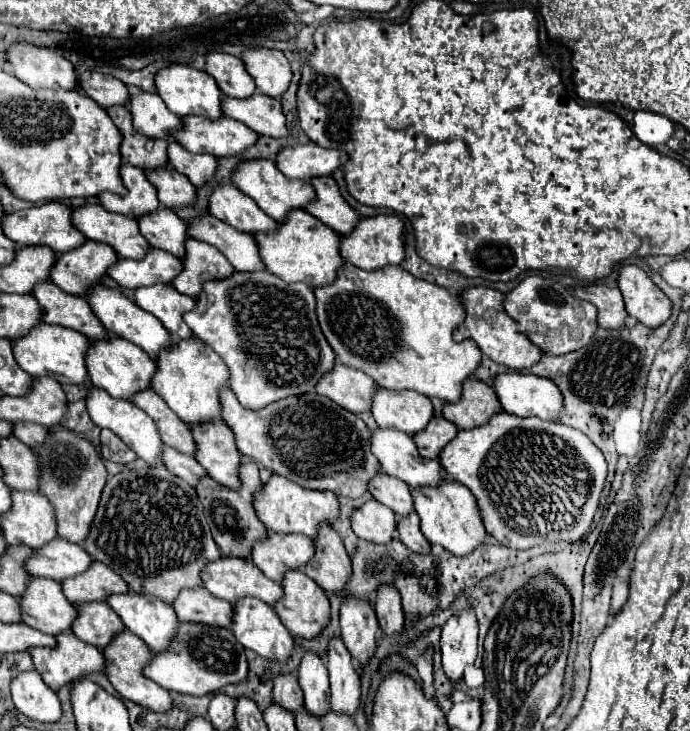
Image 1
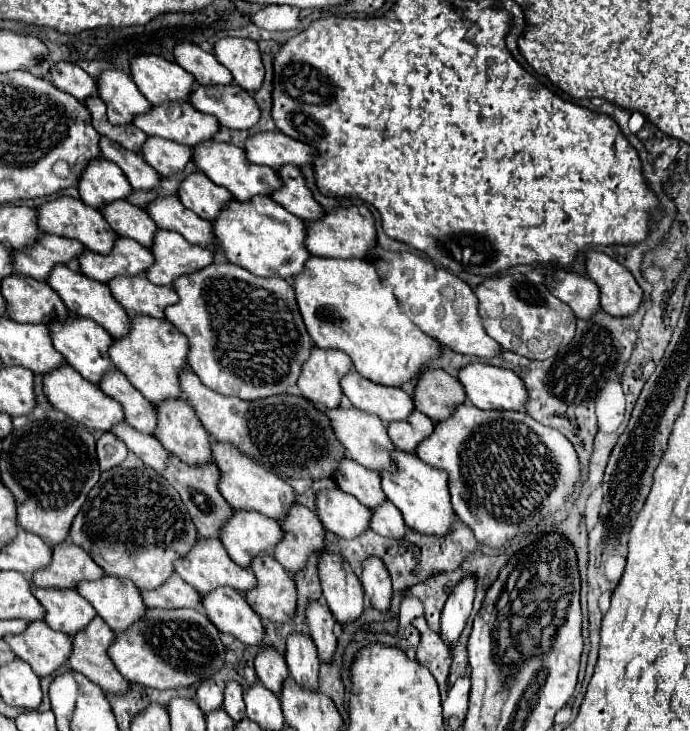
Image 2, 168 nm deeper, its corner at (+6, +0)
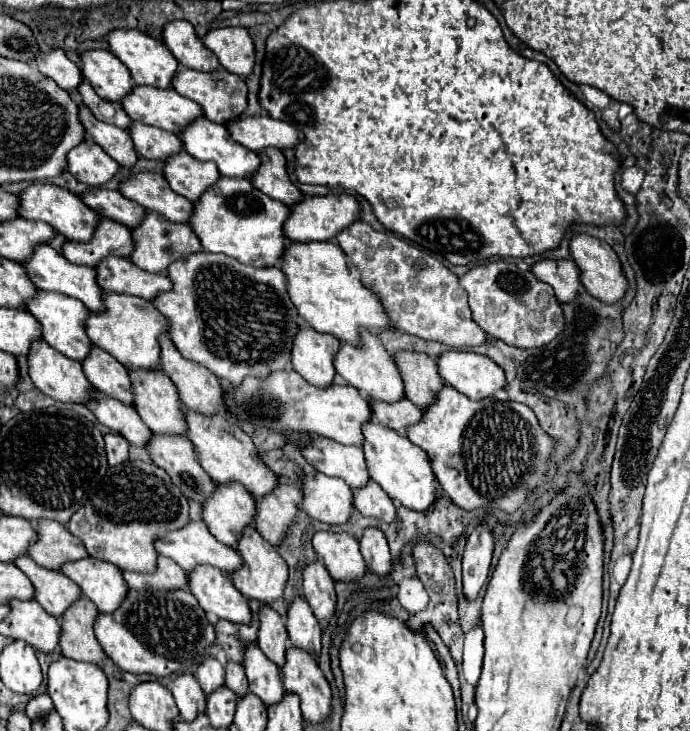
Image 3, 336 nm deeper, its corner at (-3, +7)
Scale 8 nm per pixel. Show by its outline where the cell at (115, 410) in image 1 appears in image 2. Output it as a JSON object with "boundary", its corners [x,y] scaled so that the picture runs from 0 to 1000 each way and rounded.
{"boundary":[[[88,499],[77,510],[68,510],[62,518],[62,535],[80,560],[91,562],[94,568],[100,568],[112,579],[123,581],[126,587],[161,590],[170,579],[181,576],[181,565],[178,565],[178,557],[172,554],[172,549],[152,540],[141,527],[132,527],[126,518],[120,518],[114,510],[109,510],[109,505],[103,505],[100,499]]]}

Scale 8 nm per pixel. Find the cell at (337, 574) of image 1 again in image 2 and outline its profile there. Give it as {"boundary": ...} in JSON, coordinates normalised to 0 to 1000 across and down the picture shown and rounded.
{"boundary":[[[428,691],[416,713],[404,715],[416,724],[416,737],[404,743],[396,759],[419,784],[433,784],[445,776],[448,759],[465,759],[471,754],[471,721],[442,691]]]}

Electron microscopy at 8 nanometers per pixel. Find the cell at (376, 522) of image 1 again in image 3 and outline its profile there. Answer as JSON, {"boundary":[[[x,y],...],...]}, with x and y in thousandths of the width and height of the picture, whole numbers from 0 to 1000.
{"boundary":[[[464,646],[435,648],[438,687],[435,698],[472,717],[499,717],[510,698],[510,670],[493,654]]]}

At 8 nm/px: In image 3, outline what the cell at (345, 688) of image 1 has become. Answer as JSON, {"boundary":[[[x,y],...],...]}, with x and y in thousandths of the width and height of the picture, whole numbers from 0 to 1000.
{"boundary":[[[464,766],[446,769],[438,780],[438,802],[441,802],[441,818],[452,829],[455,843],[464,854],[470,854],[487,832],[487,810],[484,810],[484,793],[470,777]]]}

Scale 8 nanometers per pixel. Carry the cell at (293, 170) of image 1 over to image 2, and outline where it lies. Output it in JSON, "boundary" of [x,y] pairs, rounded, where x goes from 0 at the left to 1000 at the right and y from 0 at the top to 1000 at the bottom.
{"boundary":[[[399,179],[399,182],[372,182],[370,187],[358,190],[355,196],[358,218],[370,226],[387,226],[393,231],[404,231],[410,226],[451,226],[459,218],[459,207],[451,204],[445,196],[422,190],[419,185]]]}

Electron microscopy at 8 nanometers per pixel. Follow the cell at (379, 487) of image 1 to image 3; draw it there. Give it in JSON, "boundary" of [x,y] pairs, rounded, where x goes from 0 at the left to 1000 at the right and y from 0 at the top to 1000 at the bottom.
{"boundary":[[[452,599],[435,610],[435,618],[461,646],[496,654],[510,670],[519,670],[536,657],[528,637],[528,621],[519,610],[499,610],[475,599]]]}

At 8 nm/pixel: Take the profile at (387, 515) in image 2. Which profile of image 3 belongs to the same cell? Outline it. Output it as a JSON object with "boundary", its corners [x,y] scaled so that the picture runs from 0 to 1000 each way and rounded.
{"boundary":[[[533,657],[533,662],[528,668],[513,670],[513,692],[522,703],[551,709],[557,714],[568,714],[568,709],[574,709],[574,695],[571,695],[568,684],[539,657]]]}

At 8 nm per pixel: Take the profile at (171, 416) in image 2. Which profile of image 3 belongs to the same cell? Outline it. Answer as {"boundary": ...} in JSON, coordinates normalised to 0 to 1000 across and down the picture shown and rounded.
{"boundary":[[[186,506],[191,525],[191,553],[203,566],[206,577],[226,594],[261,594],[267,596],[267,572],[261,572],[261,542],[249,528],[246,517],[235,506]]]}

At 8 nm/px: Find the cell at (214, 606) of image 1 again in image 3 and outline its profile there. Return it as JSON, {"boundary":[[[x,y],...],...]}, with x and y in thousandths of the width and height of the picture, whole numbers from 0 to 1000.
{"boundary":[[[229,761],[223,782],[177,782],[177,788],[191,807],[258,807],[272,796],[270,782],[238,761]]]}

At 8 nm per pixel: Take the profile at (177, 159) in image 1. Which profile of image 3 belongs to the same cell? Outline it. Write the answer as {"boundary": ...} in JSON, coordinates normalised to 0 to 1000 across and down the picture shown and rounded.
{"boundary":[[[191,167],[186,175],[186,183],[194,194],[194,202],[203,213],[220,216],[220,219],[241,219],[249,208],[264,205],[264,194],[255,183],[223,175],[223,172],[209,172],[203,167]]]}

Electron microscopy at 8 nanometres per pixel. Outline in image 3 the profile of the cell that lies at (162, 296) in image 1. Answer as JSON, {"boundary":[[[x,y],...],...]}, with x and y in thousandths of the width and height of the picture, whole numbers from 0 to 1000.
{"boundary":[[[154,350],[136,369],[139,386],[151,399],[174,399],[220,410],[229,399],[249,397],[243,378],[209,372],[200,364],[191,364],[191,358],[183,353]]]}

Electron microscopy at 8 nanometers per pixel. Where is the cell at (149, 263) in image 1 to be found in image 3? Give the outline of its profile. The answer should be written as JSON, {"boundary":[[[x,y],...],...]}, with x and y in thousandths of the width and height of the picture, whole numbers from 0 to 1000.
{"boundary":[[[145,298],[130,331],[93,331],[90,350],[107,361],[139,364],[154,350],[186,353],[191,345],[191,326],[186,320],[188,312],[165,304],[159,298]]]}

